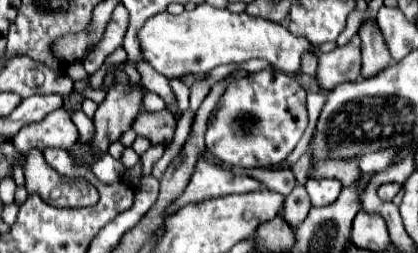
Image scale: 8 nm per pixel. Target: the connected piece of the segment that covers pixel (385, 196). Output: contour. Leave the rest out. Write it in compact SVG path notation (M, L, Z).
M383 183L379 189L377 189L377 195L383 199L383 201L393 201L393 197L399 193L399 183Z

